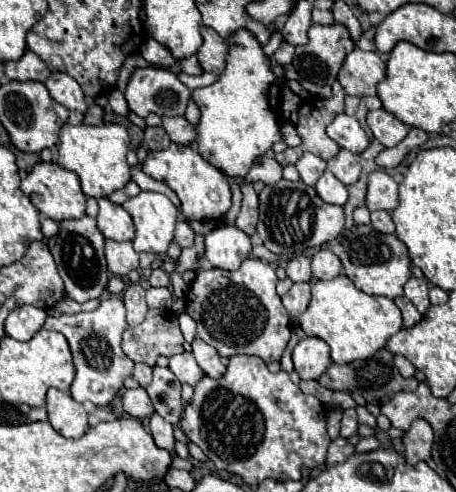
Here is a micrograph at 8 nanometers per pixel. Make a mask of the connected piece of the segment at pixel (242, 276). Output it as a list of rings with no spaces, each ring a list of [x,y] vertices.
[[[246,259],[240,269],[196,269],[196,279],[186,295],[186,311],[198,325],[198,337],[222,357],[238,353],[258,355],[264,363],[280,361],[290,341],[290,317],[276,295],[278,277],[260,259]]]

